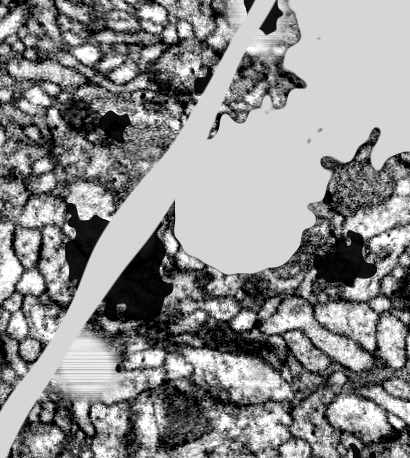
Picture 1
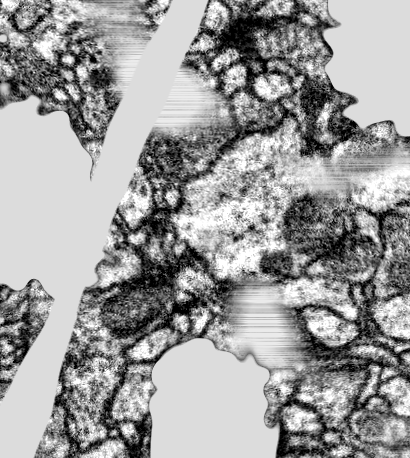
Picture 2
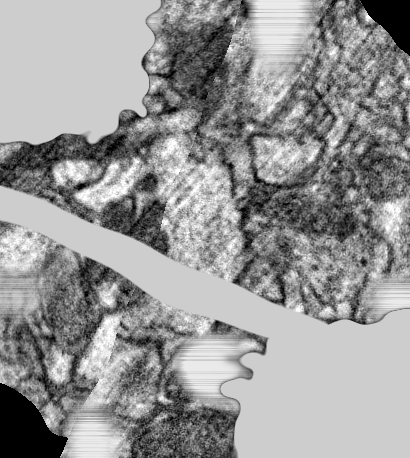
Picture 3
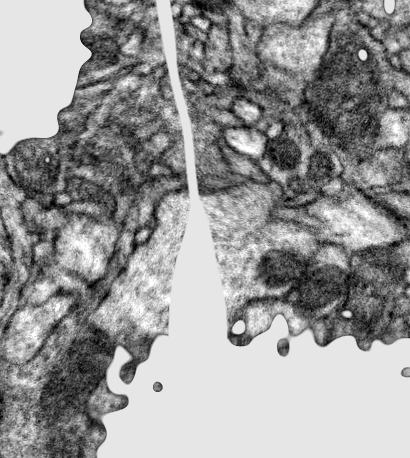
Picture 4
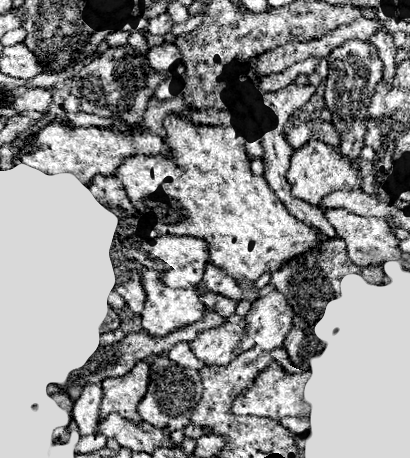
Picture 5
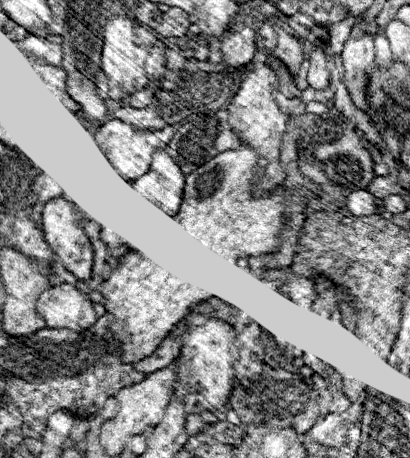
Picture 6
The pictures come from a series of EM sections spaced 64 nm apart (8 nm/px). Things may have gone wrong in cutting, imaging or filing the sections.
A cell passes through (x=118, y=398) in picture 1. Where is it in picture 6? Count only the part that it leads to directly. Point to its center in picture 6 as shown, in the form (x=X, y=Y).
(x=62, y=307)

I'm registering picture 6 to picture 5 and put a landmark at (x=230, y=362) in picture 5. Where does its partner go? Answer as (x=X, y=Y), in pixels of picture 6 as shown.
(x=49, y=244)

